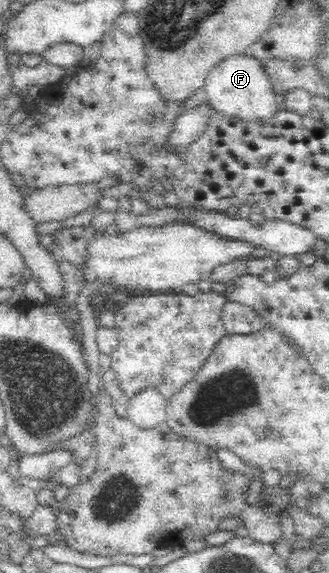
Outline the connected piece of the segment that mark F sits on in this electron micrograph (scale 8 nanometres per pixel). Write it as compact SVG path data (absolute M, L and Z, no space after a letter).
M249 52L234 53L214 63L204 77L202 90L210 108L246 120L267 117L279 109L261 61Z

